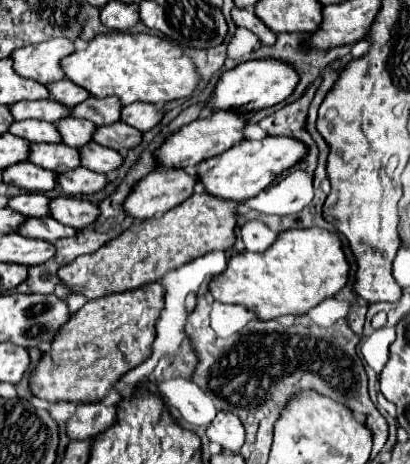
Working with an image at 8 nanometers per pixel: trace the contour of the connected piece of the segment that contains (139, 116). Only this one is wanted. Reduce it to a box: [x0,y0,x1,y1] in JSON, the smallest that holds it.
[121,102,163,132]

